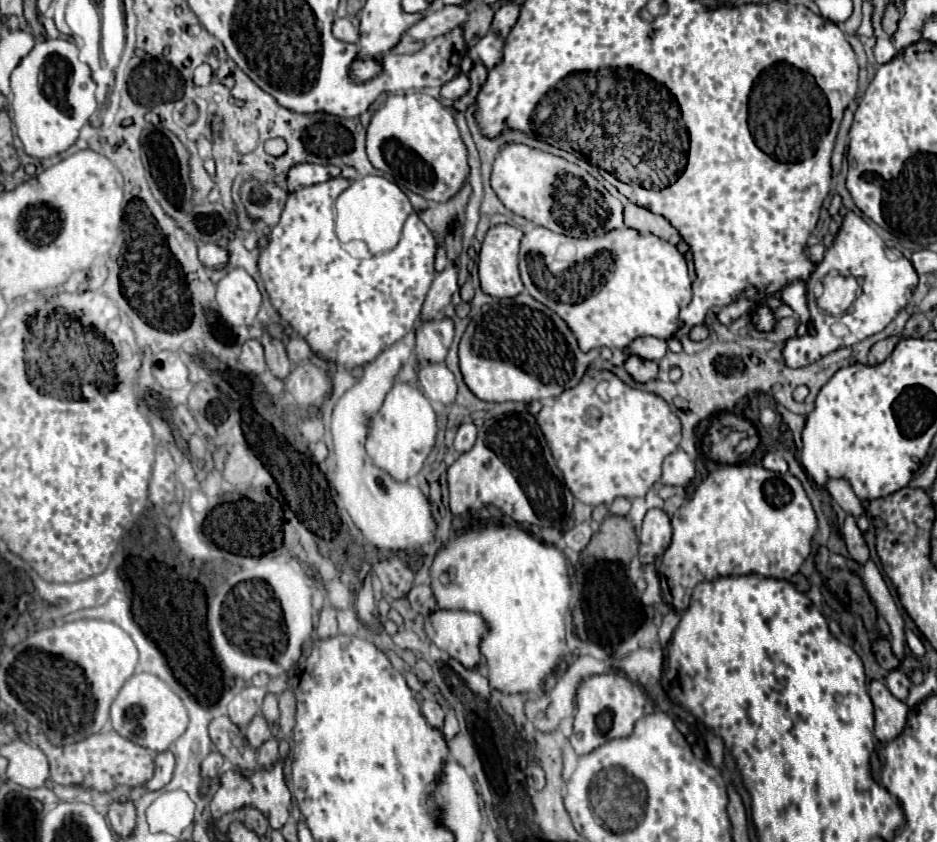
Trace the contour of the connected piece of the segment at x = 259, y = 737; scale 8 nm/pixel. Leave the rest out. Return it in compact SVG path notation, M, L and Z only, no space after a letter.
M257 714L253 720L251 720L251 724L247 726L247 730L245 730L245 738L247 738L247 742L253 746L253 748L259 748L265 740L269 740L273 734L271 734L271 730L269 730L269 722L265 720L265 716L263 714Z

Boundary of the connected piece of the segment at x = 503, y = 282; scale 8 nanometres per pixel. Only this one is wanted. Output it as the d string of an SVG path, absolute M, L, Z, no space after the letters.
M497 224L487 230L479 252L479 278L481 278L481 290L485 294L493 298L511 298L523 292L525 286L519 278L519 268L517 268L517 252L521 238L523 232L511 224Z

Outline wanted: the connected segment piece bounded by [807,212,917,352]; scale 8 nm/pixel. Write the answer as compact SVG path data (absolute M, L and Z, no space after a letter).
M847 212L843 218L843 224L833 240L833 244L825 250L825 258L821 264L815 266L811 278L807 280L807 288L813 288L815 282L819 282L831 268L839 270L841 274L853 274L855 278L863 280L863 294L855 300L855 310L851 314L845 314L841 318L829 316L817 306L809 306L811 312L811 324L817 330L817 340L823 348L823 352L833 352L839 346L851 346L867 336L873 336L881 332L895 316L897 312L907 306L915 286L917 286L917 272L897 248L885 246L885 242L879 238L879 234L857 214Z

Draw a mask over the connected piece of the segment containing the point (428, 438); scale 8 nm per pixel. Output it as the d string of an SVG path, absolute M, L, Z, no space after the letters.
M395 382L387 392L379 412L369 418L369 436L367 436L367 452L375 466L387 470L395 480L413 478L421 468L425 458L435 446L435 438L439 432L437 412L425 394L405 382Z

